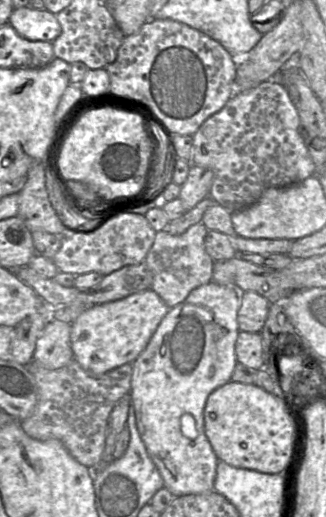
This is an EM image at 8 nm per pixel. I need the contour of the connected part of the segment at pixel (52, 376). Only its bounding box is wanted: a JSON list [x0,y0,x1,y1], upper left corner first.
[21,359,132,470]

